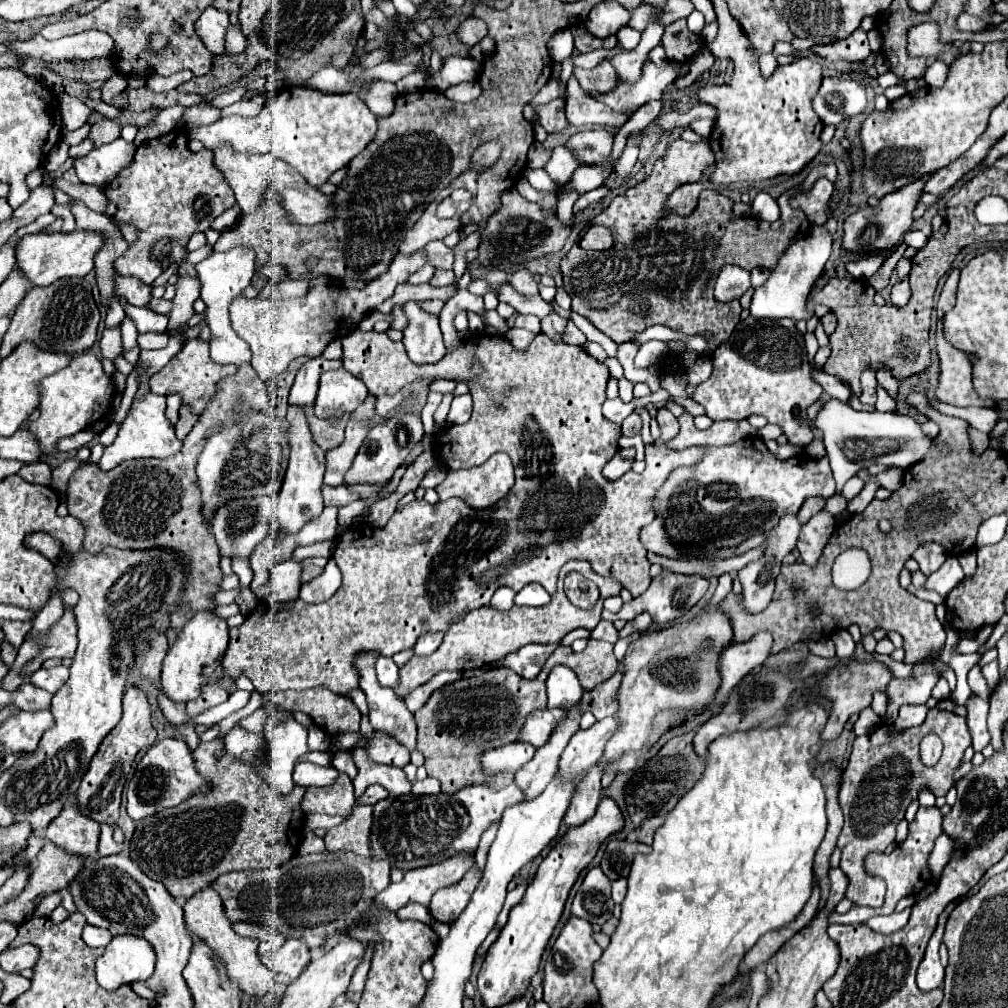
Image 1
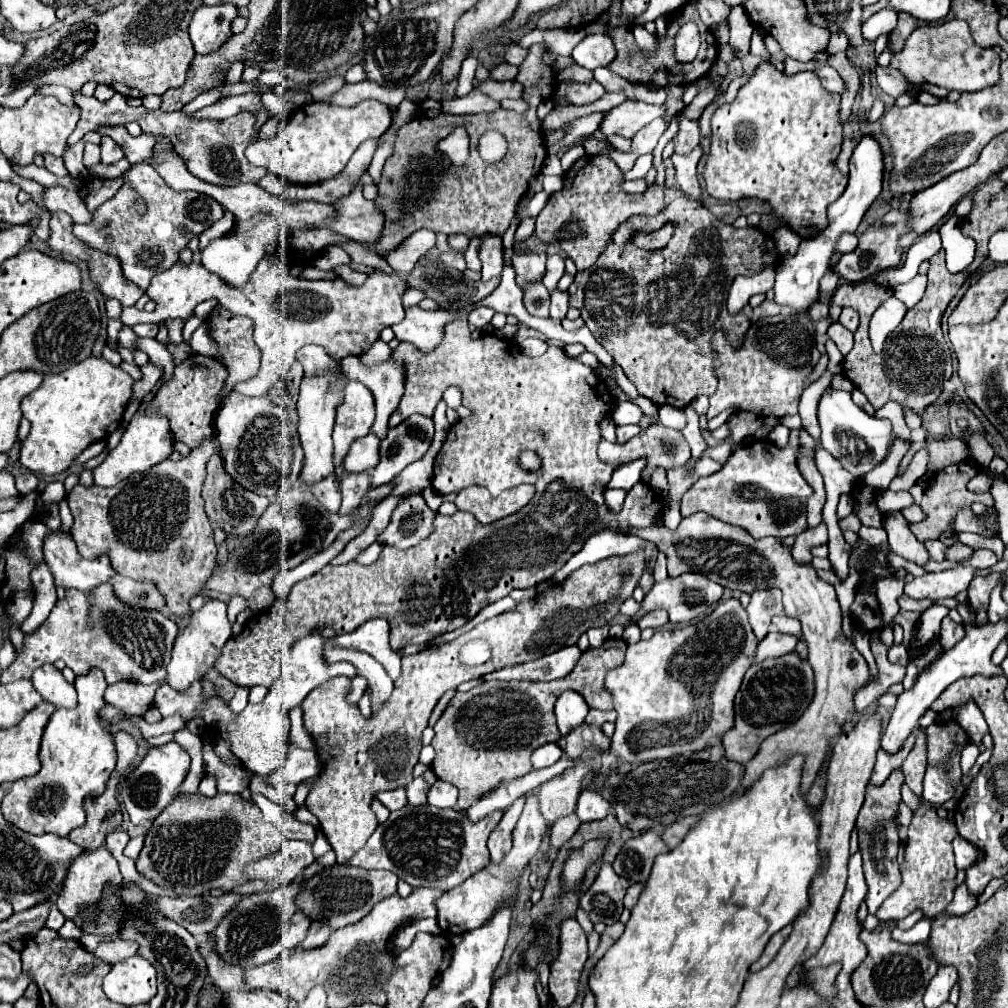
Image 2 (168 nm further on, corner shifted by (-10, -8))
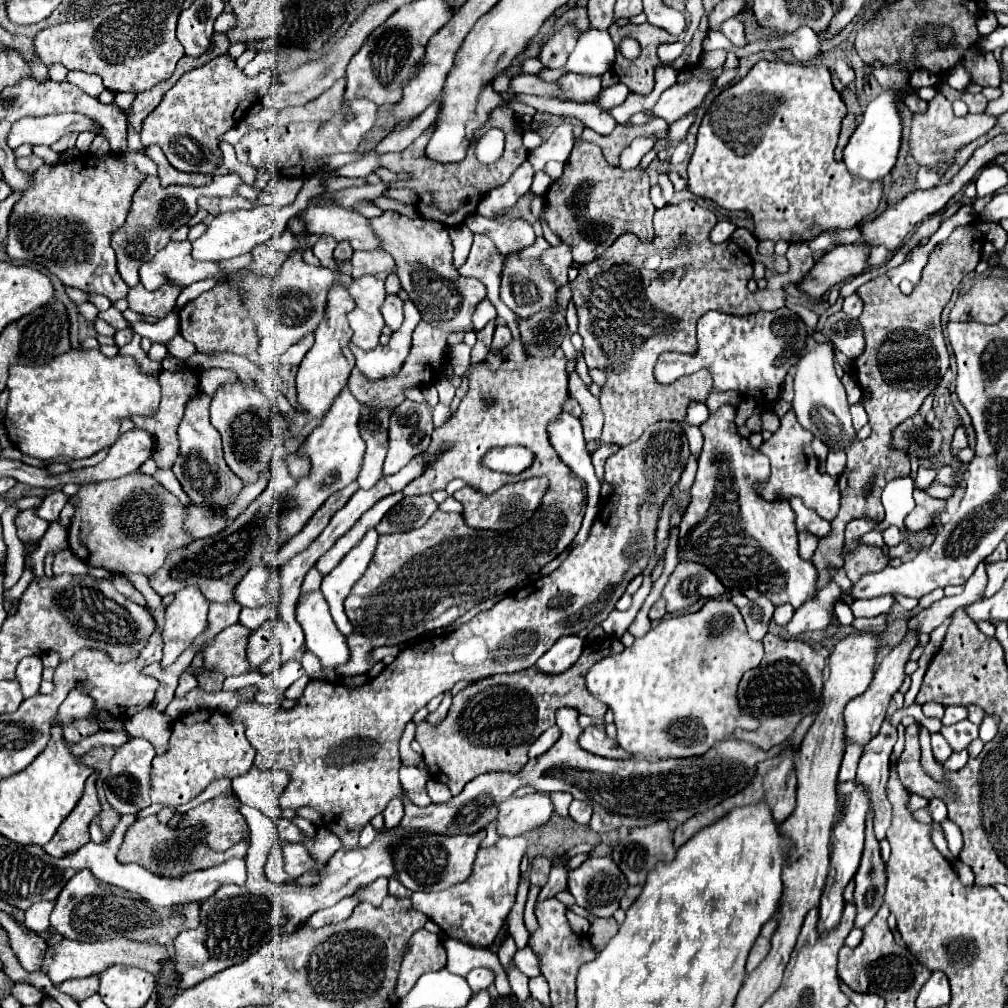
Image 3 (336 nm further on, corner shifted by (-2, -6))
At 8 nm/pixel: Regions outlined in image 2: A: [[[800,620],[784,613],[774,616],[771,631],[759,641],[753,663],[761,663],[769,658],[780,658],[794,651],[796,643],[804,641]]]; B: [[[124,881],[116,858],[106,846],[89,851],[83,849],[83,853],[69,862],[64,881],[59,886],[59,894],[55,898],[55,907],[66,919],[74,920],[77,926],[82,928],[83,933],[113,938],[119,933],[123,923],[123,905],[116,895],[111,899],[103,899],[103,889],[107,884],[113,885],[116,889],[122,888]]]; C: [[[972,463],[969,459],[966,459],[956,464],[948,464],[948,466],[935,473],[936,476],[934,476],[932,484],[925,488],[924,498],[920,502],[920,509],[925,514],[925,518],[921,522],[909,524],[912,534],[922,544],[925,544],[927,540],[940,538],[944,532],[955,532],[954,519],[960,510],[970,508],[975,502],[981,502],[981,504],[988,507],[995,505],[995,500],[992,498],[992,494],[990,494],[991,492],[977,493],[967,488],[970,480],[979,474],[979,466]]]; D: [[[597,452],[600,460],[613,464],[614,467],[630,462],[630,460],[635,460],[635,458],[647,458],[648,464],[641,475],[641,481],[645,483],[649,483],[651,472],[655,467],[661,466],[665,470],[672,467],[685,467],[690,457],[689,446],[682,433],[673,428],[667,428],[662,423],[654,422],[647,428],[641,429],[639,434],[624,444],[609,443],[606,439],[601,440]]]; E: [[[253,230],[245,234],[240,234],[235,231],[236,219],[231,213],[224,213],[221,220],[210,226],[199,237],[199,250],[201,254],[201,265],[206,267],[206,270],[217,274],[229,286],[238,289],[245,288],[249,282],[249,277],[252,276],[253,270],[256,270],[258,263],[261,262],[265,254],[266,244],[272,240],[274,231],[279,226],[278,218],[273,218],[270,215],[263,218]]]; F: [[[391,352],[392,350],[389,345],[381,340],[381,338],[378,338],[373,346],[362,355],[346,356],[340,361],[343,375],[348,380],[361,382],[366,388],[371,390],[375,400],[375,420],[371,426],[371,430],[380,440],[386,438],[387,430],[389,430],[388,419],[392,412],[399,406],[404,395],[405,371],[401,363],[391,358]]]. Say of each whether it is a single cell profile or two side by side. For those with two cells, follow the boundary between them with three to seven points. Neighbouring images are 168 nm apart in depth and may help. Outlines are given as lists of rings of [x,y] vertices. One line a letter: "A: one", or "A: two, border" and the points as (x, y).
A: two, border (771, 630), (792, 634), (799, 640)
B: one
C: one
D: one
E: two, border (234, 231), (232, 230), (227, 234), (214, 238), (201, 250)
F: two, border (359, 356), (360, 362), (368, 367), (390, 358)

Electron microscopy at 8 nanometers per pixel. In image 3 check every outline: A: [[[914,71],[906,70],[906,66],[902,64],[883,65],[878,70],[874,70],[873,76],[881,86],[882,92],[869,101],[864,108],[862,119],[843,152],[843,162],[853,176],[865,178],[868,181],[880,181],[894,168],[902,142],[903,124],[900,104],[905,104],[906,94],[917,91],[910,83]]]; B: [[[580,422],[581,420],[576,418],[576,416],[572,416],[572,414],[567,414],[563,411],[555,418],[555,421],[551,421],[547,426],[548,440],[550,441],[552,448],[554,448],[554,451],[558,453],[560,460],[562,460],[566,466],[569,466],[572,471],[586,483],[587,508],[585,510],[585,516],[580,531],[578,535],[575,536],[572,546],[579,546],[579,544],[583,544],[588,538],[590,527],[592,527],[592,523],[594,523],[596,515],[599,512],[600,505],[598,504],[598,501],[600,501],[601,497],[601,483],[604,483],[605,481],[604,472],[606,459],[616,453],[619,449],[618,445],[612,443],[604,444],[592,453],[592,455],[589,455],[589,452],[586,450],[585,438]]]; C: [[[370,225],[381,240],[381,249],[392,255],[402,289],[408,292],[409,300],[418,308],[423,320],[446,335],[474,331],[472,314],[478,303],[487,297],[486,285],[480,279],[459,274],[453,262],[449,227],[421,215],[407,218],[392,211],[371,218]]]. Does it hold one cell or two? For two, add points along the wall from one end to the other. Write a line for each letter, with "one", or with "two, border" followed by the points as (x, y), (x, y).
A: one
B: two, border (591, 455), (591, 464), (600, 483)
C: one

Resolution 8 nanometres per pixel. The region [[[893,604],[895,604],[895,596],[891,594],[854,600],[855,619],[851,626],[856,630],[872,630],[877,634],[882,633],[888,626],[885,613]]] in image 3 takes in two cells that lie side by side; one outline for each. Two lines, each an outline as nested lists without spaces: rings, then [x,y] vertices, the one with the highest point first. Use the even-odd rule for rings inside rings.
[[[891,594],[871,599],[857,599],[853,603],[854,615],[856,618],[874,618],[887,613],[893,604],[895,596]]]
[[[885,614],[875,616],[874,618],[856,618],[851,625],[856,630],[872,630],[877,634],[886,630],[887,620]]]

